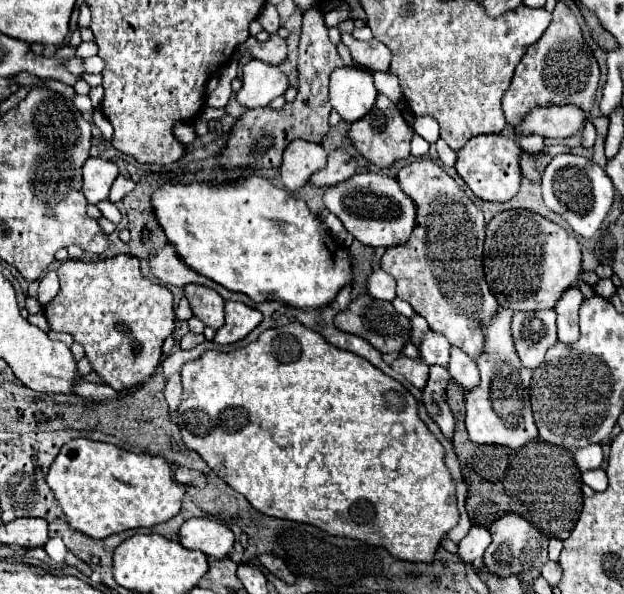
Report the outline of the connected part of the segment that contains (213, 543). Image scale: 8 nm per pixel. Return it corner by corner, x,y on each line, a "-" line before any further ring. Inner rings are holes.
187,519
179,531
179,541
187,549
197,549
209,557
223,559
231,553
235,535
219,521

